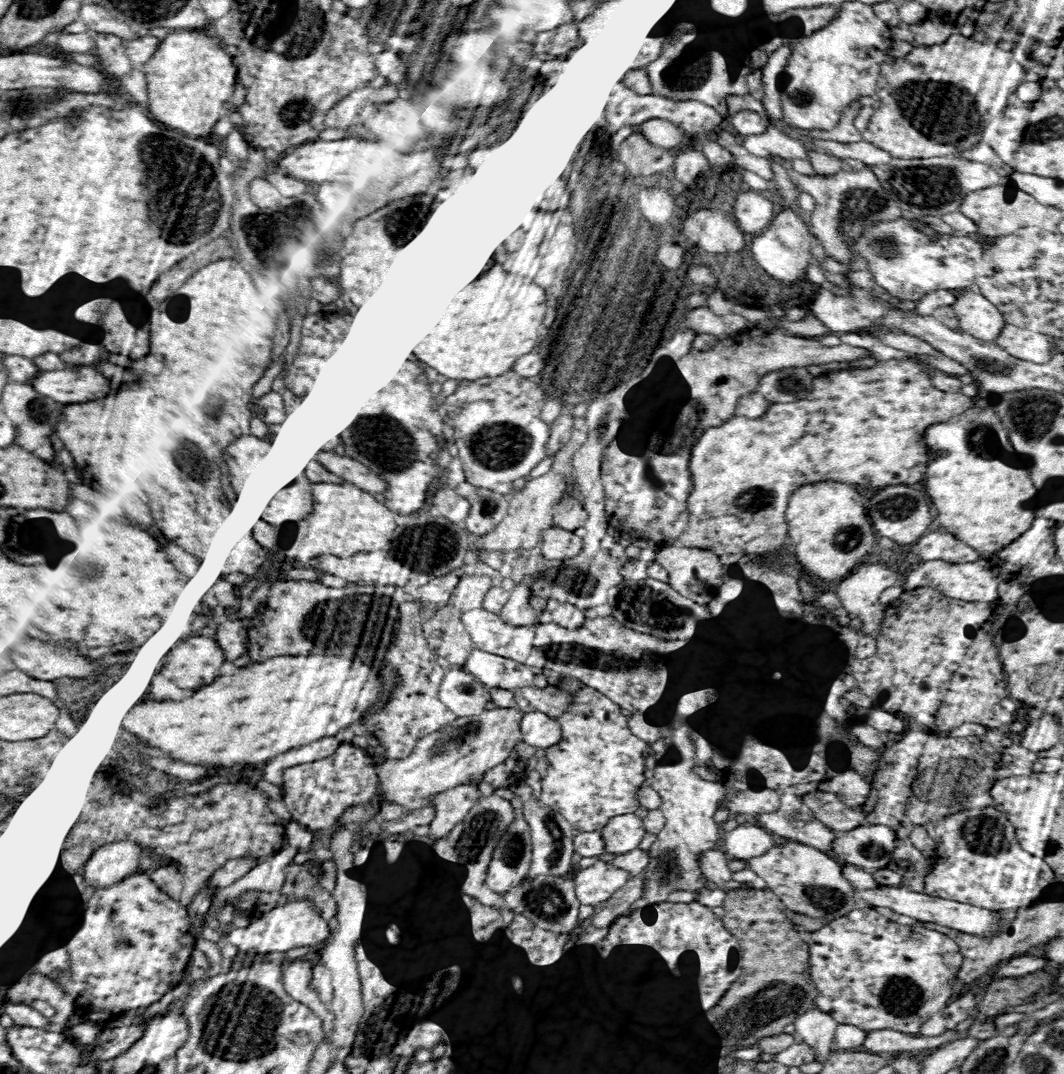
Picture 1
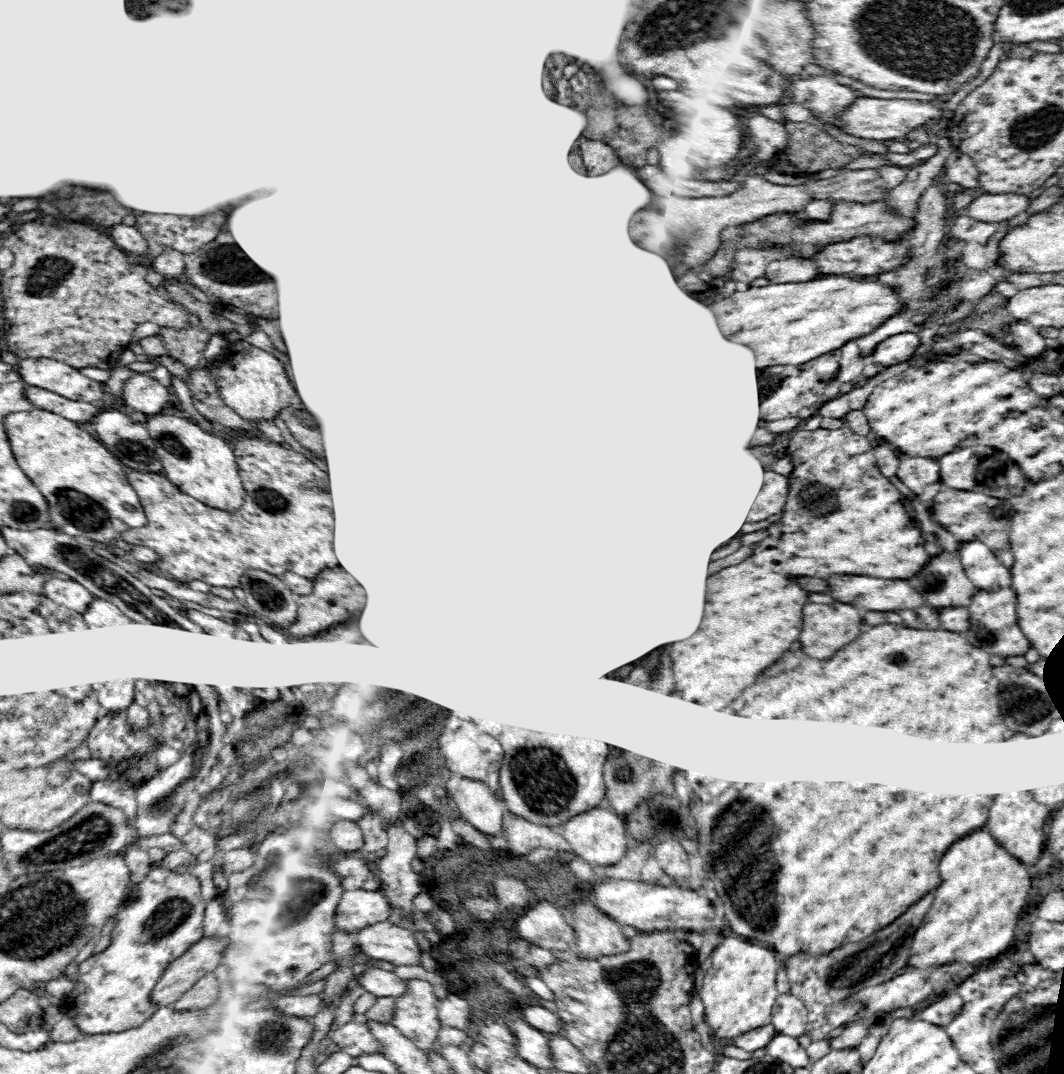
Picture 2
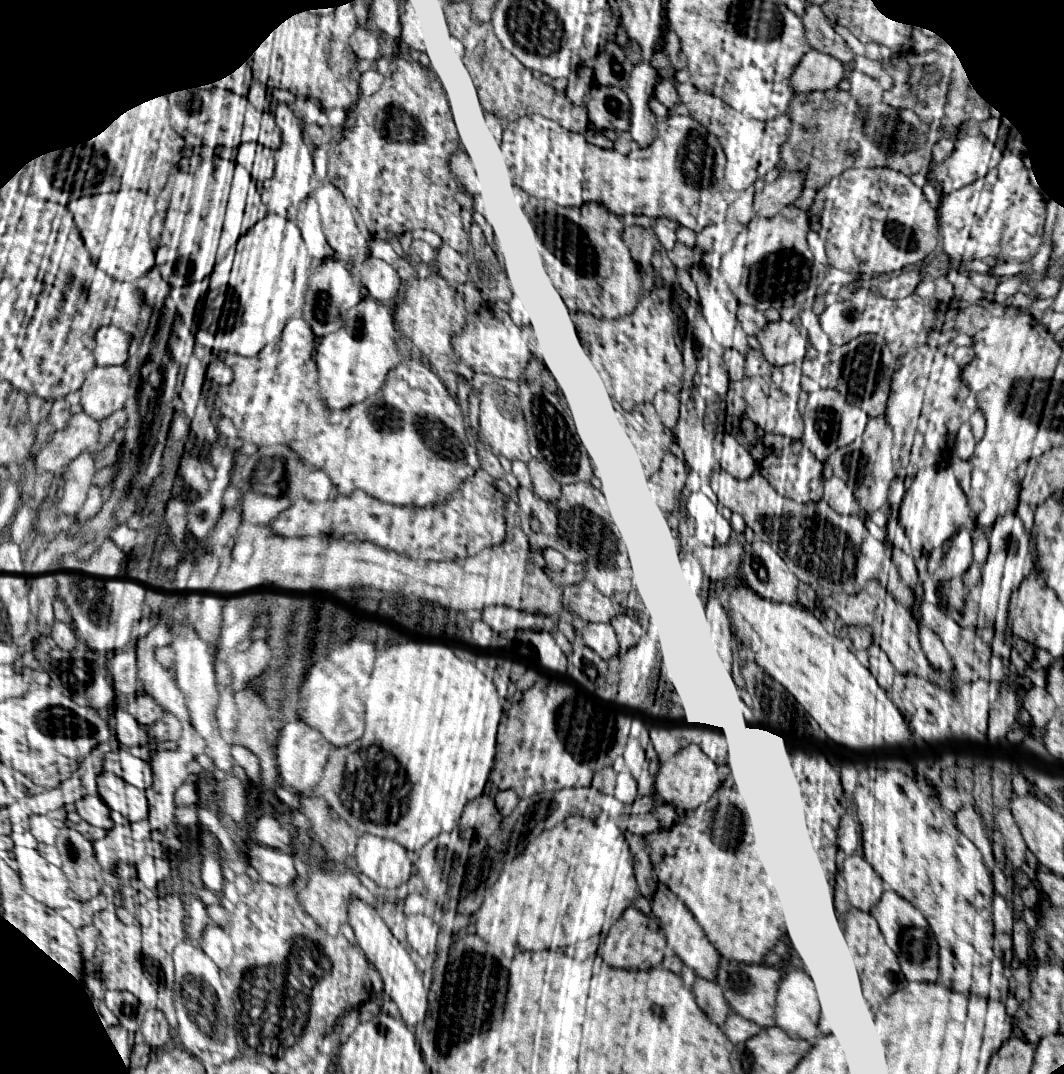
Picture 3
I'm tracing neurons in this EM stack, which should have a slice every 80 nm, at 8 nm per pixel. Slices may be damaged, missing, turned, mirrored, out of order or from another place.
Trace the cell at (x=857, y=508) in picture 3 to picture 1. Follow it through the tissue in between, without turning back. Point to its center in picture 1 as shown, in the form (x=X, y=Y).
(x=452, y=807)

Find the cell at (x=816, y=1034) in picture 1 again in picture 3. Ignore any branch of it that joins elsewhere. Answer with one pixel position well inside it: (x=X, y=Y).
(x=819, y=70)

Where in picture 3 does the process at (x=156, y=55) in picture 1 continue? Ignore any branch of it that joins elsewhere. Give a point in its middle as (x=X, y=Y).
(x=382, y=1060)

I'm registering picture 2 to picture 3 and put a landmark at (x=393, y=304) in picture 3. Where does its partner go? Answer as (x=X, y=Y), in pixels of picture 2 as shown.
(x=173, y=409)

